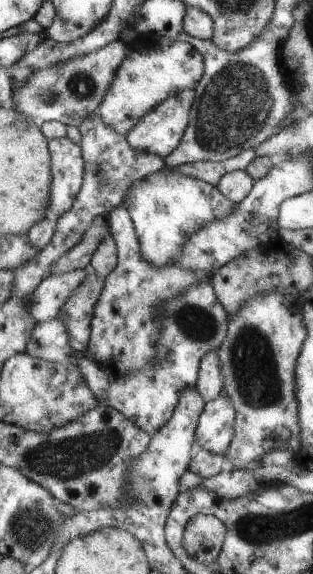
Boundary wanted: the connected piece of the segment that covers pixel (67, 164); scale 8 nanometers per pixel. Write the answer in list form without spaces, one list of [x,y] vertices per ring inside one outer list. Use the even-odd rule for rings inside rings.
[[[68,137],[49,141],[51,185],[46,214],[59,217],[72,208],[83,183],[84,159],[81,146]]]

